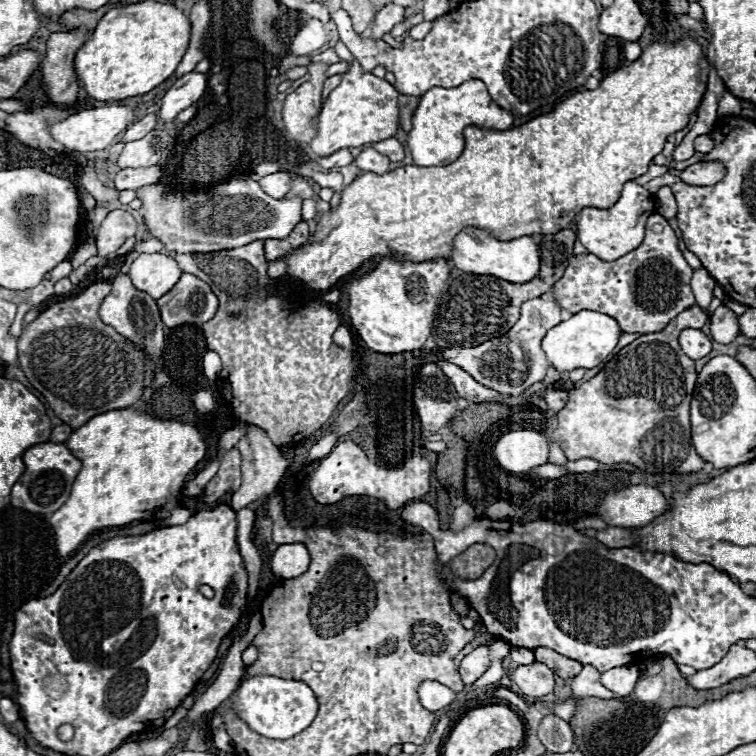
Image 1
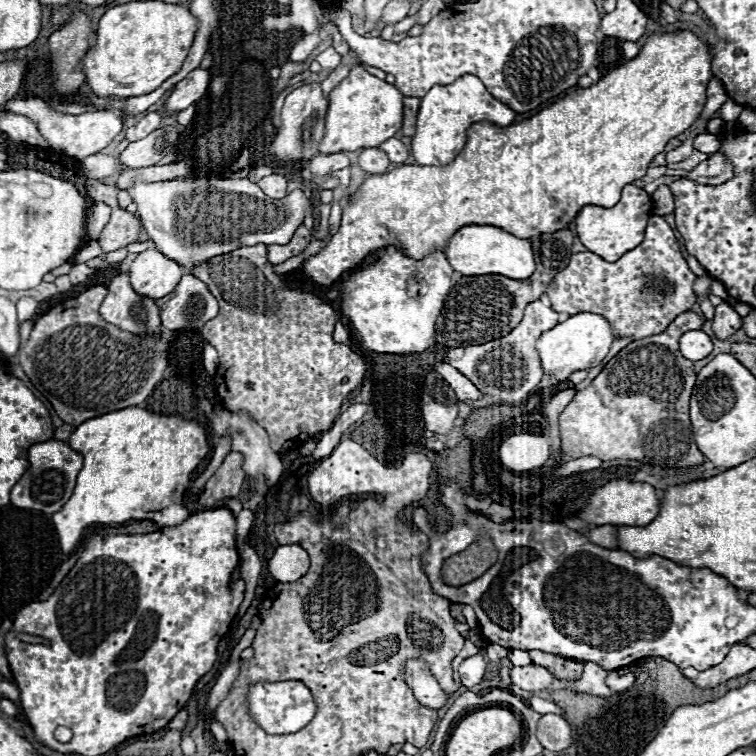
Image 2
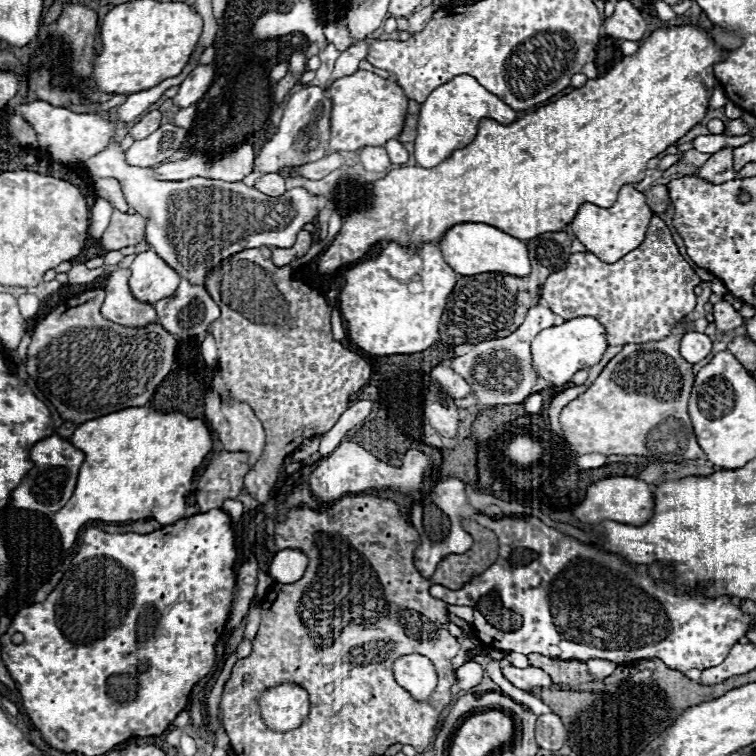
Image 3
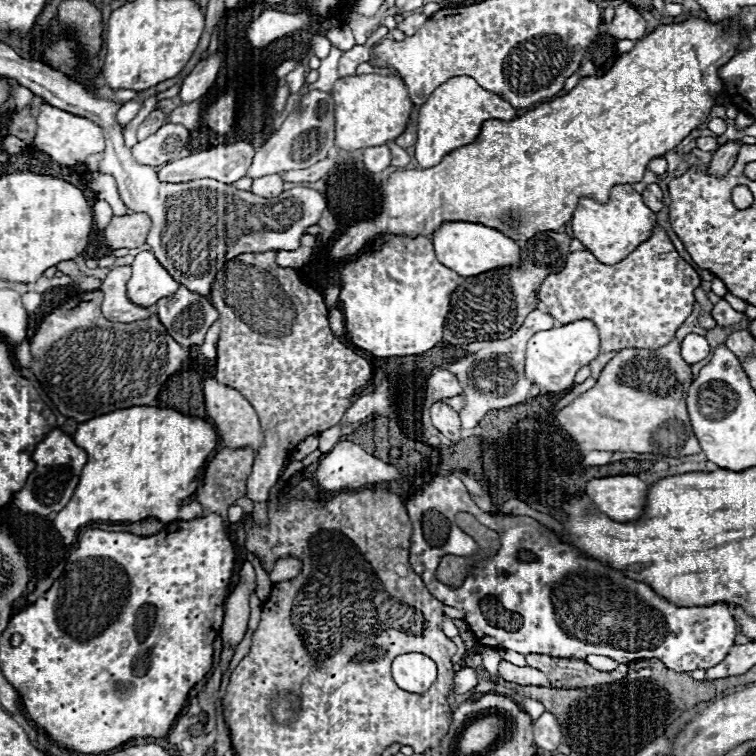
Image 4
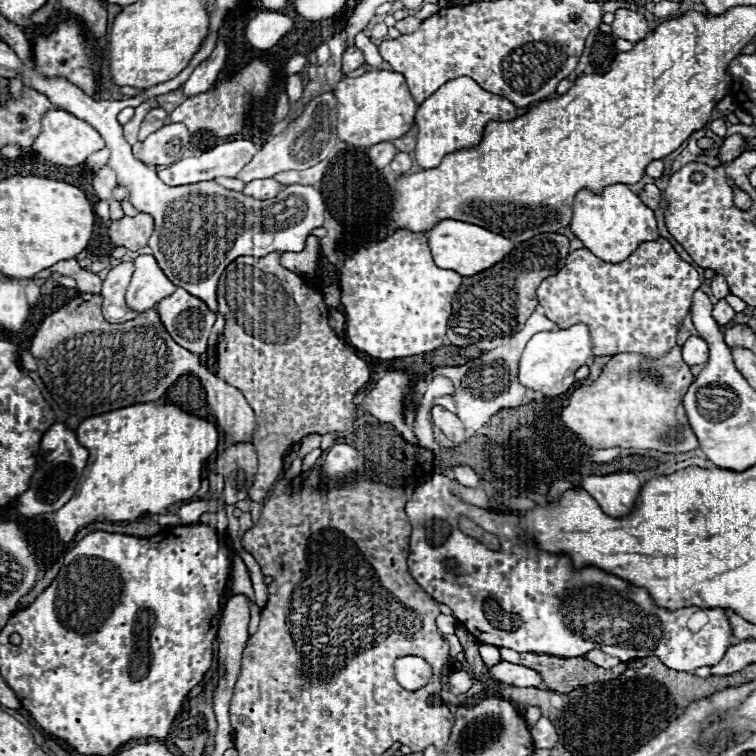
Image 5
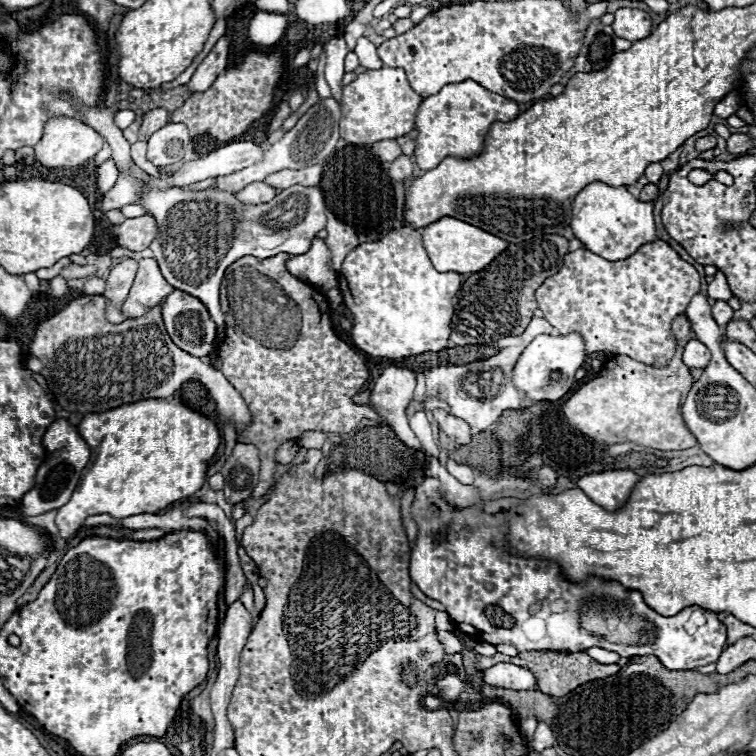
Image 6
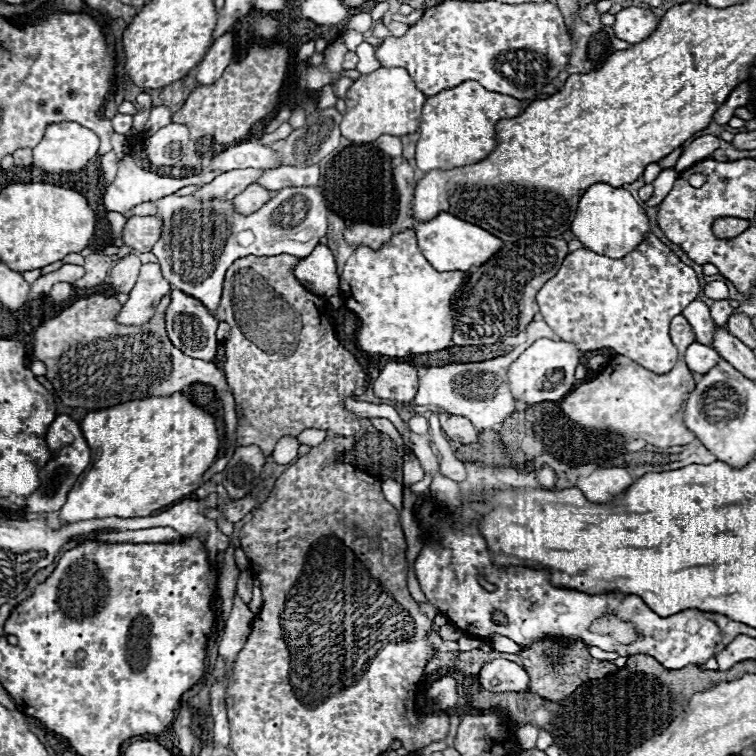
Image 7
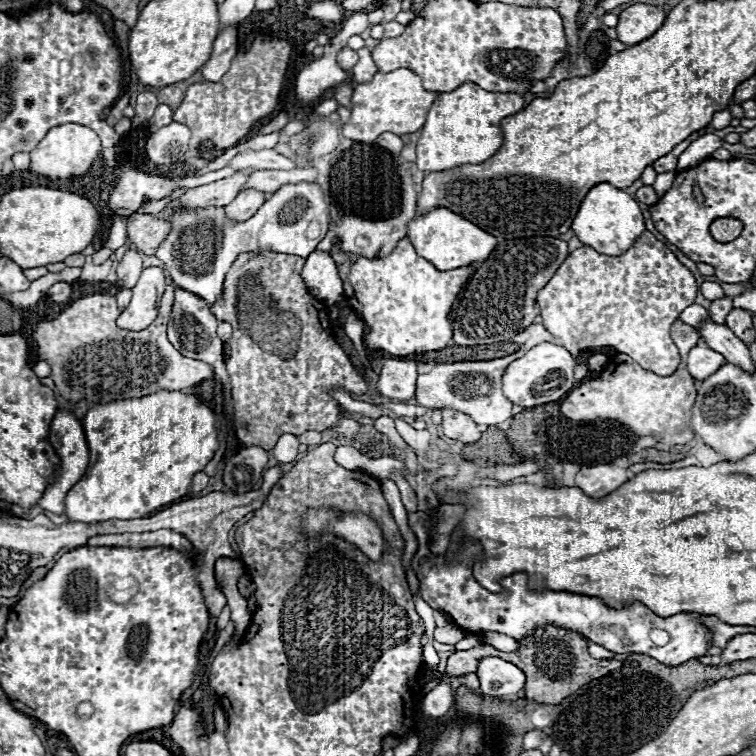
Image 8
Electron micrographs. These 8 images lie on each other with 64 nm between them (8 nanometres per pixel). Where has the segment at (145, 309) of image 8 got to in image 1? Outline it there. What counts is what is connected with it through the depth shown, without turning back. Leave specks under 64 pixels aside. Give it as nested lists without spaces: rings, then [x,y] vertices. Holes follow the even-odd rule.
[[[140,254],[132,266],[128,276],[132,278],[132,284],[148,292],[152,298],[158,300],[158,296],[164,296],[176,282],[182,270],[178,268],[176,260],[172,260],[166,254]]]

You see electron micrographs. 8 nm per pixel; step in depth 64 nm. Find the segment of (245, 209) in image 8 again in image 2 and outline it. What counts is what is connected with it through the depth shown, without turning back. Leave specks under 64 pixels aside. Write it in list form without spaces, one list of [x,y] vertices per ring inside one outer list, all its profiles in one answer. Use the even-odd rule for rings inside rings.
[[[270,174],[262,180],[258,180],[258,186],[264,190],[264,194],[268,194],[270,198],[276,198],[276,200],[288,194],[286,184],[288,184],[286,176],[280,176],[280,174]]]

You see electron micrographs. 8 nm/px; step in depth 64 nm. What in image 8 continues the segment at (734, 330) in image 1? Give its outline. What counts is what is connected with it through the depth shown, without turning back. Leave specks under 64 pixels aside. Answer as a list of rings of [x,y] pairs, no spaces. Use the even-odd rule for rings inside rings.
[[[724,296],[724,298],[720,298],[720,300],[714,300],[708,310],[710,310],[710,318],[712,318],[716,324],[724,324],[726,316],[728,316],[730,310],[732,310],[732,298]]]

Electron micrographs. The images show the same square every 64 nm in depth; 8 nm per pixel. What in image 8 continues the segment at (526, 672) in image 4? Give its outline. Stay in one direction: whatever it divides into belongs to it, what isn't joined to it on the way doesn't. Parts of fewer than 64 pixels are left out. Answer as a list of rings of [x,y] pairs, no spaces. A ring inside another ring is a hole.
[[[494,656],[482,658],[476,674],[480,678],[480,692],[486,696],[512,696],[526,684],[526,676],[518,666]]]

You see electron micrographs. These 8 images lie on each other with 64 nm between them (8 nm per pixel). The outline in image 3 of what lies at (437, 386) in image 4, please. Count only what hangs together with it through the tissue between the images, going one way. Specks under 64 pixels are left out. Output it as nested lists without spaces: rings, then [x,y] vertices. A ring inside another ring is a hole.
[[[438,364],[438,366],[432,370],[432,378],[434,378],[448,394],[452,394],[454,398],[468,398],[468,396],[472,396],[470,384],[466,384],[466,380],[462,380],[462,376],[458,376],[458,374],[456,374],[452,368],[448,368],[448,366]]]

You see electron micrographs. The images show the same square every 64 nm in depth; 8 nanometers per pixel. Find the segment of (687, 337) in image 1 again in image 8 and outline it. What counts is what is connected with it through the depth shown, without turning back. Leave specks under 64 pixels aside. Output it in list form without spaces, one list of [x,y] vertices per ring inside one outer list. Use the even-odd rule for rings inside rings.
[[[698,344],[688,352],[688,370],[696,380],[708,378],[712,372],[716,372],[726,360],[722,354],[714,352],[712,348],[706,348],[706,344]]]

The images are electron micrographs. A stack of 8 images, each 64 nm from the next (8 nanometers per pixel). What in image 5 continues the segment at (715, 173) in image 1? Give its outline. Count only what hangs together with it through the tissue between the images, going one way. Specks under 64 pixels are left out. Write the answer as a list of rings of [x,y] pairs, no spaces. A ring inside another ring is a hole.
[[[738,134],[726,138],[724,144],[722,144],[722,148],[720,148],[720,152],[718,152],[720,164],[730,164],[730,162],[734,162],[746,148],[748,148],[746,138],[742,138],[742,136],[738,136]]]

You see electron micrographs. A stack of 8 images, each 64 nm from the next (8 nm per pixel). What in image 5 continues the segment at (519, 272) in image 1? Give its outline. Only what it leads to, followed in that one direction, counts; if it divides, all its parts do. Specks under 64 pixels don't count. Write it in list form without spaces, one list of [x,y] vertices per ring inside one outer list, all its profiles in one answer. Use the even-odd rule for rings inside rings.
[[[442,220],[440,224],[436,224],[432,230],[426,232],[434,262],[440,268],[446,270],[454,270],[460,276],[474,276],[478,272],[484,272],[488,268],[492,268],[494,264],[498,264],[500,260],[504,260],[506,256],[512,254],[514,250],[514,242],[498,236],[496,232],[490,232],[482,226],[476,224],[468,224],[468,222],[460,222],[460,220]]]

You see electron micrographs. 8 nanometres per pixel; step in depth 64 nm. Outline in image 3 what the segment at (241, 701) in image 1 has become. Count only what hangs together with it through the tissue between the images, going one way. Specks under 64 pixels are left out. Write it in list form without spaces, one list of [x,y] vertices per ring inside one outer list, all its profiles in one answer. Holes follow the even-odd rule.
[[[280,684],[268,688],[258,698],[264,724],[274,732],[298,728],[310,714],[308,692],[300,684]]]

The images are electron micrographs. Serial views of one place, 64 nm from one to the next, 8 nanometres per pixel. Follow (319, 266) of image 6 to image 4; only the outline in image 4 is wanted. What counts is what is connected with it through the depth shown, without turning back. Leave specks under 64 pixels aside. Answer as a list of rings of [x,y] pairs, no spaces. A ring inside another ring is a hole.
[[[306,234],[306,236],[302,236],[300,248],[296,248],[294,252],[276,252],[276,264],[282,268],[298,270],[310,262],[310,258],[314,254],[314,246],[316,246],[316,236]]]

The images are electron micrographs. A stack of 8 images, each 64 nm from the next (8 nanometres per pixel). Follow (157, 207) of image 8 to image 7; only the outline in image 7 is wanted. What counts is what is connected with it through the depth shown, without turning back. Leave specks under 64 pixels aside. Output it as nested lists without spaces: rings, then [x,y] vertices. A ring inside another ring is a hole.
[[[145,202],[131,209],[129,212],[125,214],[125,217],[129,218],[135,215],[136,216],[156,215],[156,213],[157,208],[154,202]]]

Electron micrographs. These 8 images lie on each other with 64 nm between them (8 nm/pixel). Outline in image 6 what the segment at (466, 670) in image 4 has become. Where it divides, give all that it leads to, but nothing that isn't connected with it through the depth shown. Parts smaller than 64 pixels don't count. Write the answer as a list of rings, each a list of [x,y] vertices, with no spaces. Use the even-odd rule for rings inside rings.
[[[458,674],[444,676],[442,680],[438,680],[436,686],[444,692],[444,700],[448,700],[448,702],[454,702],[466,690],[466,682]]]

